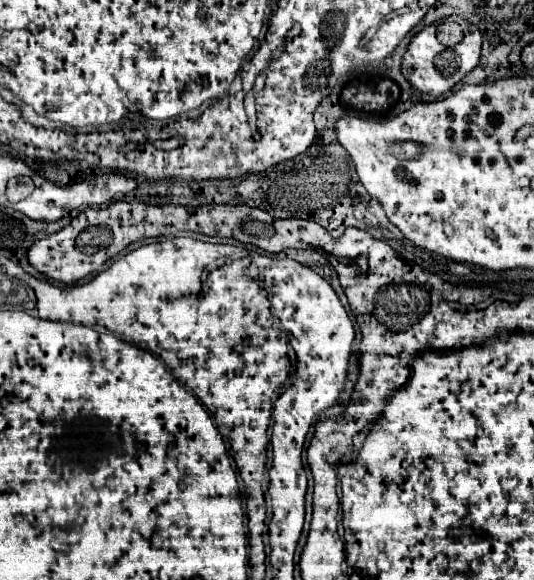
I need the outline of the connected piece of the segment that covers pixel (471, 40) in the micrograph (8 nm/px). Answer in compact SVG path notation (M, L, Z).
M467 23L465 25L465 37L459 45L445 47L443 43L437 41L435 37L437 27L429 25L423 27L409 43L405 55L403 55L403 75L405 79L419 89L421 93L429 93L429 95L445 95L449 93L473 67L479 65L479 55L481 55L481 33L477 29L477 25Z

